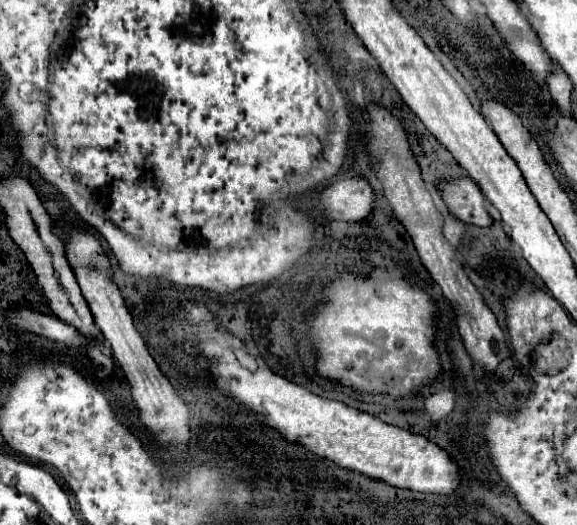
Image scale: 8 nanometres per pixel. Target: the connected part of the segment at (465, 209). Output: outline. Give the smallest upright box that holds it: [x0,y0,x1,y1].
[440,179,494,227]

